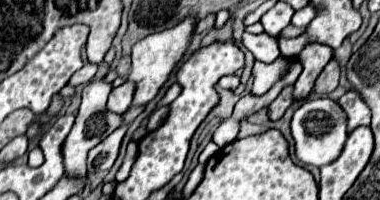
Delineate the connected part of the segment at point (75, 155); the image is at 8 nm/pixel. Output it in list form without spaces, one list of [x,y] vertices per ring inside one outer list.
[[[102,79],[100,81],[92,81],[90,85],[84,87],[84,93],[82,93],[82,105],[80,105],[80,111],[76,115],[76,121],[74,121],[74,127],[72,131],[68,133],[68,137],[64,139],[62,143],[62,159],[64,159],[64,175],[70,175],[70,179],[86,179],[86,155],[88,151],[98,145],[108,133],[112,133],[114,129],[120,127],[120,115],[114,115],[106,109],[106,97],[110,93],[112,85],[110,83],[104,83]]]

